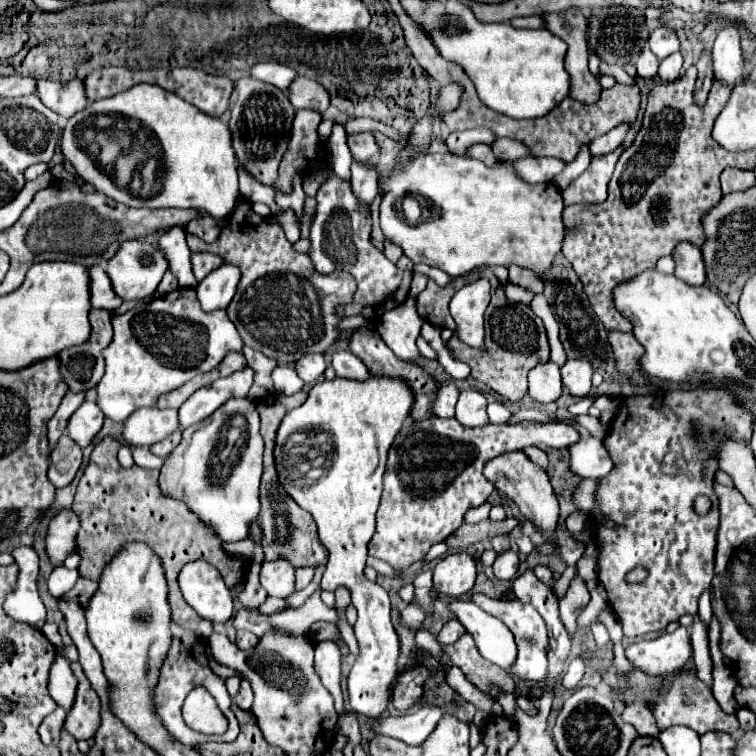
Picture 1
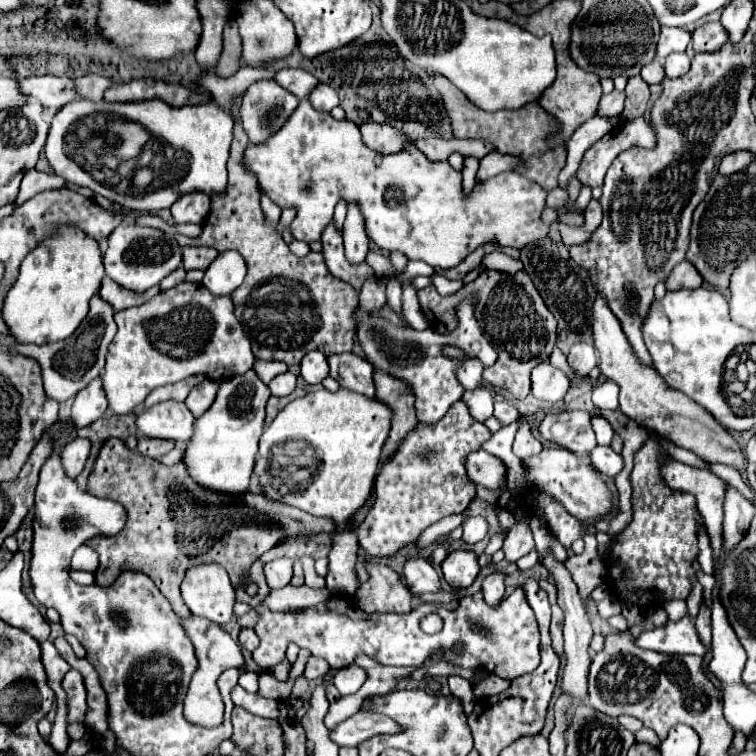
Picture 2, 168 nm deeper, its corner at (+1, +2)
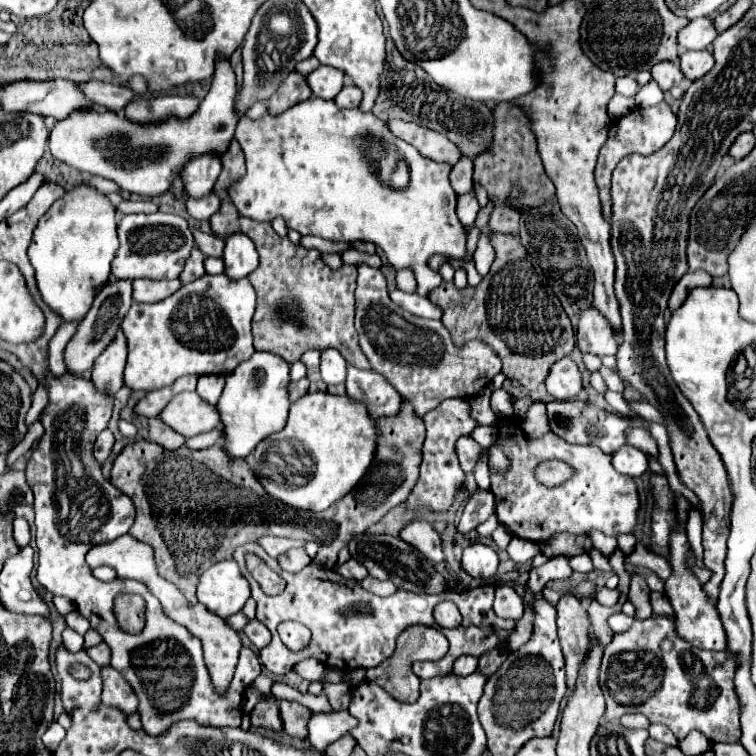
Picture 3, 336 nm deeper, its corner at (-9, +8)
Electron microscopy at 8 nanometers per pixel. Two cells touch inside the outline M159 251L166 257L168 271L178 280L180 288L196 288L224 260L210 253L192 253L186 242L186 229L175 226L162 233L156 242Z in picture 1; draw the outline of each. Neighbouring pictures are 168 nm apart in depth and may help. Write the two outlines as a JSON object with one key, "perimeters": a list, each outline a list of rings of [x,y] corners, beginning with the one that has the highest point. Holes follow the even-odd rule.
{"perimeters":[[[[175,226],[167,230],[160,235],[156,245],[166,257],[168,271],[178,280],[178,286],[196,288],[198,280],[193,275],[192,252],[186,242],[186,229]]],[[[192,253],[191,256],[193,275],[201,282],[216,268],[220,268],[224,260],[218,255],[210,253]]]]}

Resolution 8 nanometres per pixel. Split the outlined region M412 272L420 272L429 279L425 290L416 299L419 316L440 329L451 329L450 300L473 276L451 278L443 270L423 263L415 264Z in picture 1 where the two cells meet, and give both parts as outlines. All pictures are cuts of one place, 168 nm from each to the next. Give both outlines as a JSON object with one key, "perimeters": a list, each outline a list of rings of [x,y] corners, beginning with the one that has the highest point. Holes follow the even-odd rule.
{"perimeters":[[[[419,263],[413,266],[412,272],[420,272],[421,274],[427,276],[428,279],[435,281],[439,286],[446,286],[450,282],[451,276],[446,274],[443,270],[439,268],[430,267],[429,265]]],[[[465,276],[453,277],[446,286],[439,286],[435,281],[429,279],[428,284],[417,296],[416,307],[419,316],[439,326],[440,329],[451,329],[451,313],[450,313],[450,300],[457,290],[461,289],[467,280],[471,280],[473,276],[469,278]]]]}

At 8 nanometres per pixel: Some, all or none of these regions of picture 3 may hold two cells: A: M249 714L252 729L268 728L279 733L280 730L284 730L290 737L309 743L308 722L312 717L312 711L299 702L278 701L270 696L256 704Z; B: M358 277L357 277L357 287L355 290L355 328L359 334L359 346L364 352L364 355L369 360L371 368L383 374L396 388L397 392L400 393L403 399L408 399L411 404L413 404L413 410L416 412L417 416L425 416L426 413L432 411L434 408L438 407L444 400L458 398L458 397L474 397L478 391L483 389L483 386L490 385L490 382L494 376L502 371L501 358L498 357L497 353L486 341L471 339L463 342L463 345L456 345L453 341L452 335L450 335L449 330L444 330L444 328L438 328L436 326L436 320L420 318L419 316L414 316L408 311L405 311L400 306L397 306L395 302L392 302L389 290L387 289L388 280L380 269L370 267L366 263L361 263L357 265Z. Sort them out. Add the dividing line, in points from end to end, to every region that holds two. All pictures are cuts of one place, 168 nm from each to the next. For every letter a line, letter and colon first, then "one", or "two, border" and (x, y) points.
A: two, border (279, 701), (279, 716), (283, 729)
B: one

